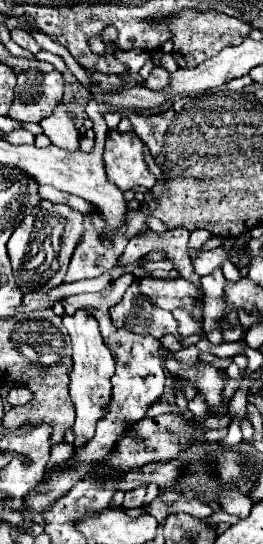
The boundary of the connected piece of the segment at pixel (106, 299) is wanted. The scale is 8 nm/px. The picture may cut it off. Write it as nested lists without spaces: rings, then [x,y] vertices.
[[[123,274],[119,280],[113,282],[111,290],[109,292],[95,292],[95,294],[77,294],[77,296],[69,296],[67,300],[63,300],[63,306],[67,312],[77,312],[77,310],[87,310],[91,312],[97,322],[99,322],[99,328],[101,328],[101,336],[103,340],[107,340],[113,330],[117,330],[111,322],[111,316],[109,316],[109,306],[113,306],[121,296],[123,292],[127,290],[127,286],[133,282],[133,274]]]

